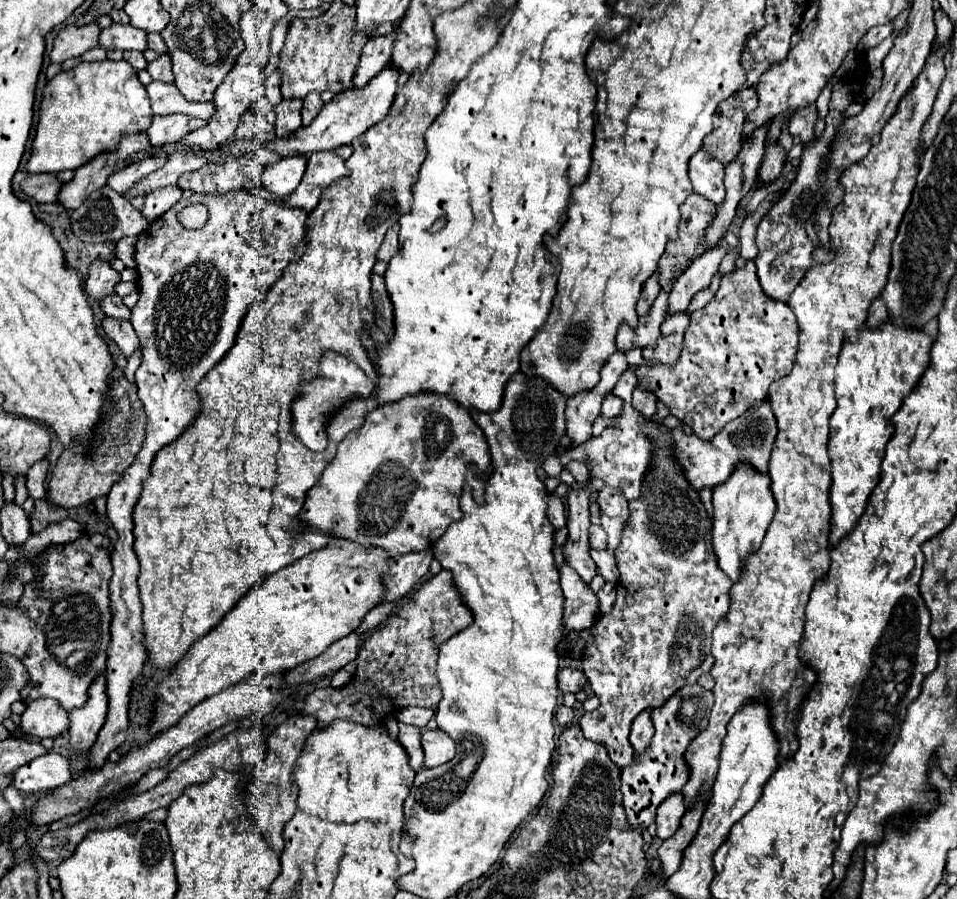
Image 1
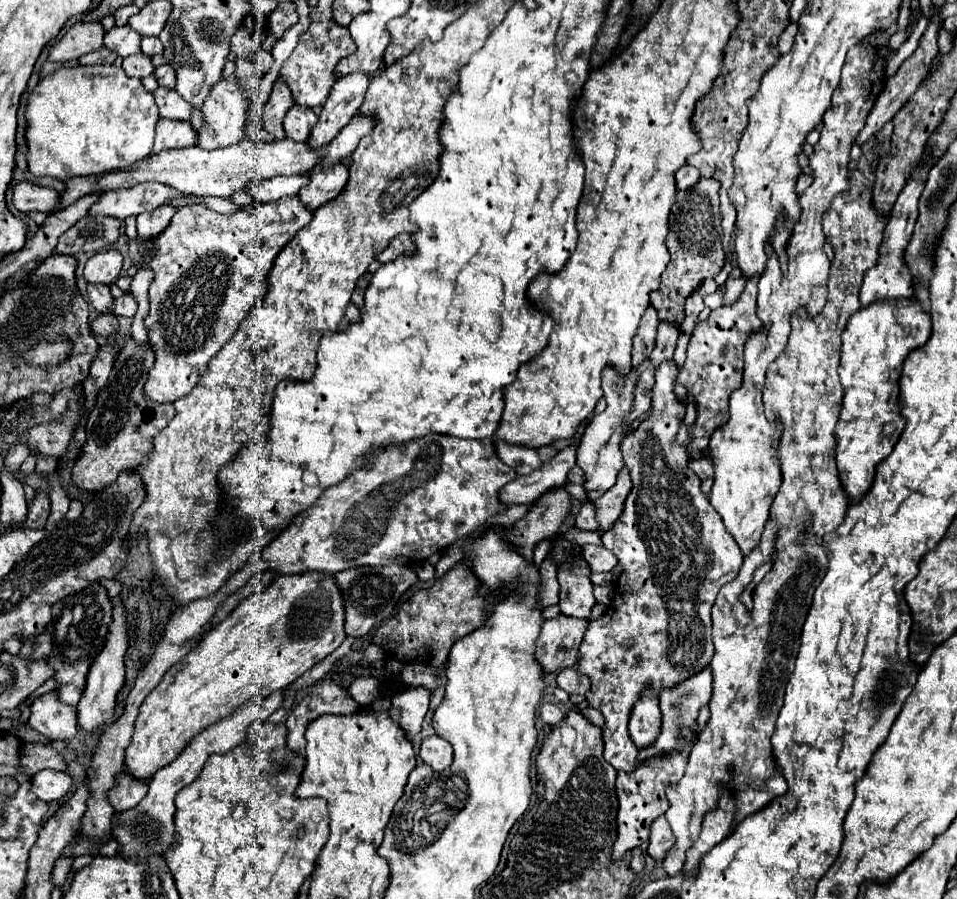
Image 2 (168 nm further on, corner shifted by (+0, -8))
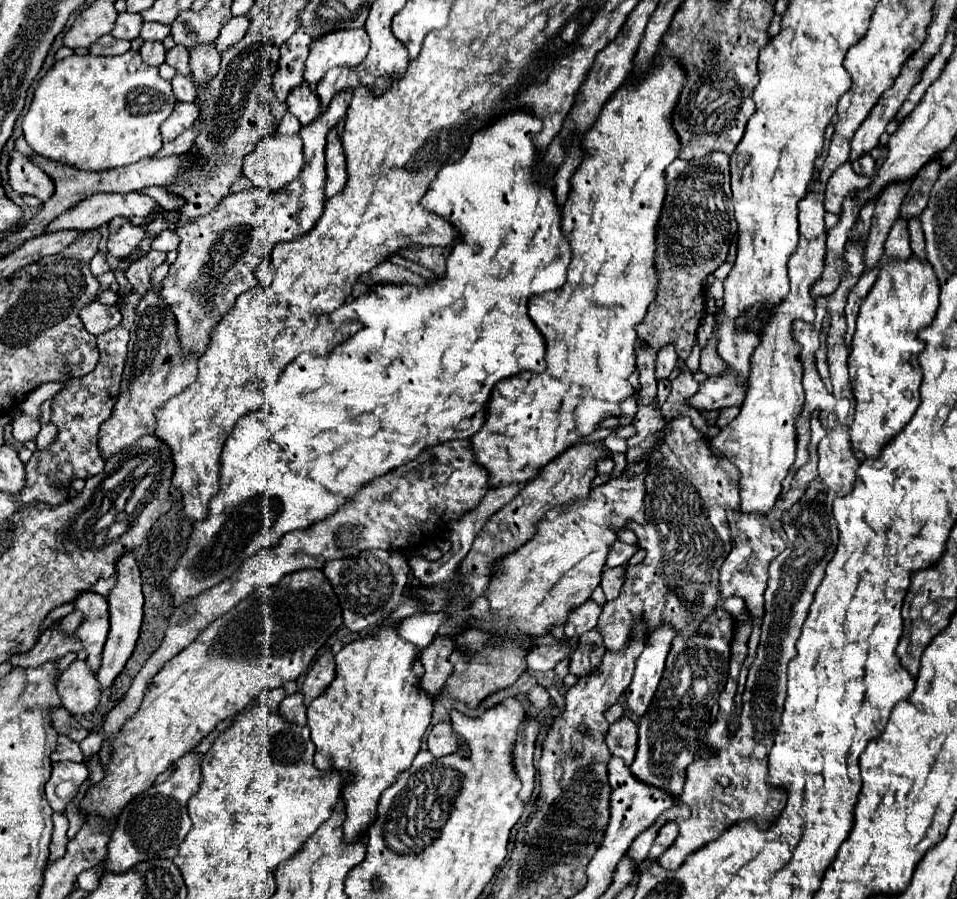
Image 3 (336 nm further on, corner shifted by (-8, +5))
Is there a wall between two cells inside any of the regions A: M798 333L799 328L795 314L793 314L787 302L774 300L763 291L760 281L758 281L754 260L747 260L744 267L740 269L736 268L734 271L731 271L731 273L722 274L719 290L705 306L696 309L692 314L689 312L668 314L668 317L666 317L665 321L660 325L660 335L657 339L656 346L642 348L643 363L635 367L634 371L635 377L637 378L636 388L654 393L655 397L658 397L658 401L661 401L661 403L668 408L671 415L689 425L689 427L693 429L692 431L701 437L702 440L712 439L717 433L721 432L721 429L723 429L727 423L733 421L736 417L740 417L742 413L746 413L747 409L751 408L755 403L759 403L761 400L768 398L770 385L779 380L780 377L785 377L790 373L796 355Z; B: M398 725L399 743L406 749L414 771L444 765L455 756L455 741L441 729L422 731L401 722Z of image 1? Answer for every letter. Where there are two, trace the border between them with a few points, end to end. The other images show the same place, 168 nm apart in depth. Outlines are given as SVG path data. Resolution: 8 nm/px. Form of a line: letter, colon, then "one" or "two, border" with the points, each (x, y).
A: two, border (691, 314), (683, 334), (679, 356), (672, 364), (644, 360)
B: two, border (423, 731), (420, 734), (420, 742), (423, 749), (423, 763), (425, 767)

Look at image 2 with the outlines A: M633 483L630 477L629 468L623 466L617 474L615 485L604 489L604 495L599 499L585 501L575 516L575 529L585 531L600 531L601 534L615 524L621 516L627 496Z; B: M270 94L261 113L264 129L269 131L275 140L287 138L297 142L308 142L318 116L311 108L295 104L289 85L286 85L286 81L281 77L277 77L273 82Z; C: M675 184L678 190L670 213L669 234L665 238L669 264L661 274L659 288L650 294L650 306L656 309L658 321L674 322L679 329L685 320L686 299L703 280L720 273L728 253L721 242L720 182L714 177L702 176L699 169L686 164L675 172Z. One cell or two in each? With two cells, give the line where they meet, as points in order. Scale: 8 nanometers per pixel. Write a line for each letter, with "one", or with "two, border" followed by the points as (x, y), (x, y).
A: two, border (594, 502), (595, 518), (600, 530)
B: two, border (294, 104), (284, 113), (282, 118), (282, 129), (286, 137)
C: two, border (701, 175), (691, 187), (678, 190)

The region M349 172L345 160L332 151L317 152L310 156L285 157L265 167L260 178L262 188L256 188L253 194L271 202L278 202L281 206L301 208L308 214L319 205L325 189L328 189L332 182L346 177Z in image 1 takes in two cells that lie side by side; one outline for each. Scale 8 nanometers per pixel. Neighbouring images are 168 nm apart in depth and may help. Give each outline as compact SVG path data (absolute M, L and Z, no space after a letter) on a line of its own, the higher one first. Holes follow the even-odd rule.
M317 152L308 156L308 162L301 184L289 196L274 196L267 189L256 188L253 194L257 197L278 202L278 205L301 208L307 214L319 205L322 193L332 182L341 180L349 173L345 160L335 152Z
M296 155L268 164L260 178L260 185L274 196L289 196L301 184L307 162L308 156Z

